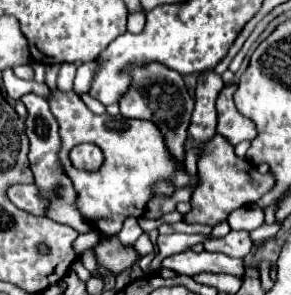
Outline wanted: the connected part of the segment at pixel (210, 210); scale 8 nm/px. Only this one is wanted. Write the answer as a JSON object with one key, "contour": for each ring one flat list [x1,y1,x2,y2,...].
{"contour":[[217,134,213,140,209,140,205,144,195,144,189,138,187,148,193,148,193,146,201,146,205,152,201,154,201,158,197,162,199,184,193,190,193,198,191,198,193,210,189,214,185,214,185,222,215,226,217,222,225,220,233,210,237,210,245,204,255,204,267,190,271,190,273,176,259,174,253,164,237,158,233,152,233,146,223,136]]}

